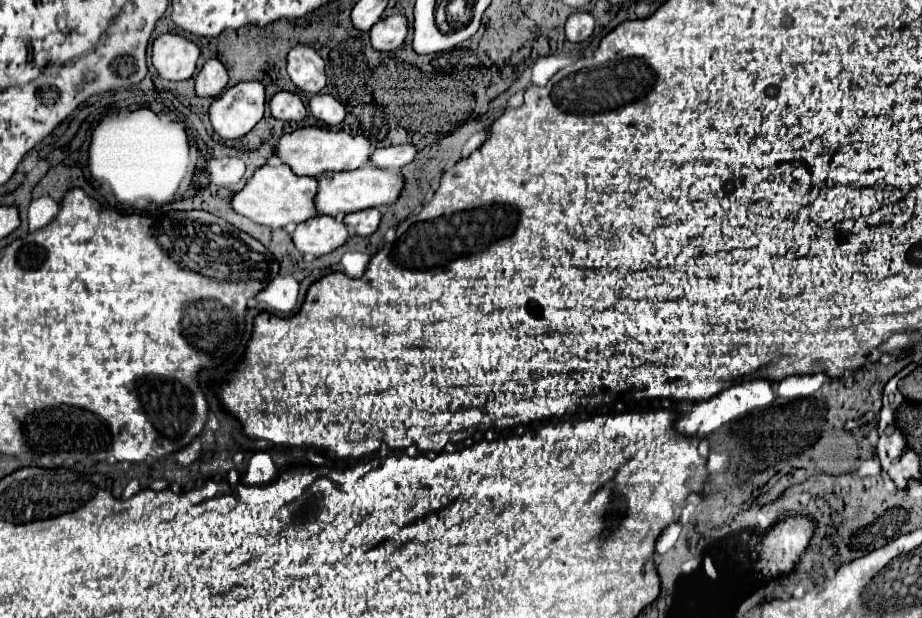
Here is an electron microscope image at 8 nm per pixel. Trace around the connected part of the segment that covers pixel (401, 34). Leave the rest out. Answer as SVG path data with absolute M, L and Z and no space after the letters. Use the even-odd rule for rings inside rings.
M403 14L389 16L385 20L379 20L371 32L371 46L377 52L391 52L399 48L407 36L407 18Z

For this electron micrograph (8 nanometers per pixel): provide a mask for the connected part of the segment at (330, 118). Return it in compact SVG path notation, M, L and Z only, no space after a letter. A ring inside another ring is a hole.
M317 94L309 102L311 112L317 120L325 122L327 126L337 126L345 120L345 108L329 94Z

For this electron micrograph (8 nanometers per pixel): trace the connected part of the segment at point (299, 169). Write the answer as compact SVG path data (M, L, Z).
M297 128L289 134L281 134L279 142L273 148L275 156L281 158L295 174L299 176L319 176L323 172L343 172L357 170L369 164L371 144L363 136L351 136L343 130L323 130L323 128Z

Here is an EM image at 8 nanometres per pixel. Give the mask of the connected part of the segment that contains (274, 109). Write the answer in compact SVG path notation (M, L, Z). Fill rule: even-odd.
M277 92L271 102L269 102L269 108L271 108L271 114L273 118L279 118L279 120L303 120L307 110L301 102L301 98L297 94L291 94L291 92Z

